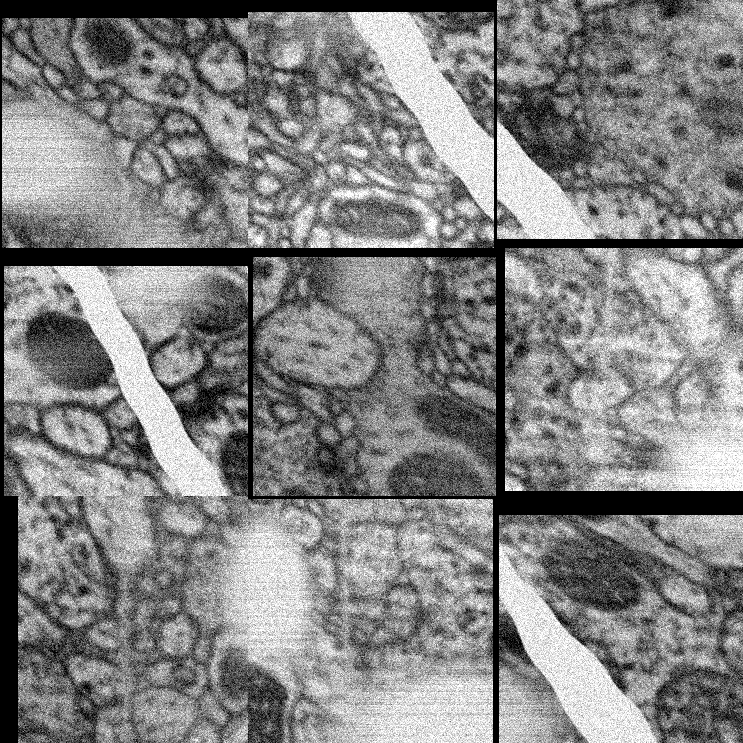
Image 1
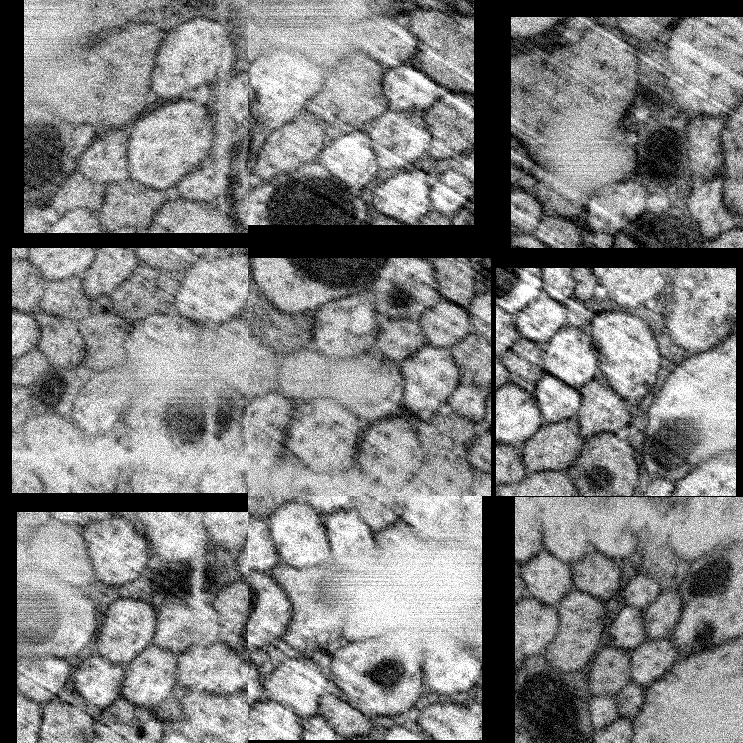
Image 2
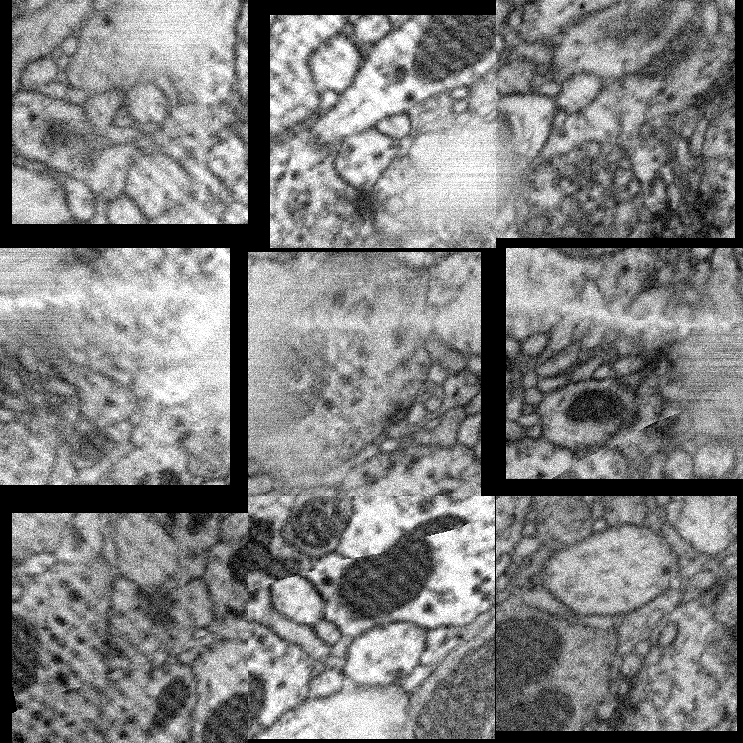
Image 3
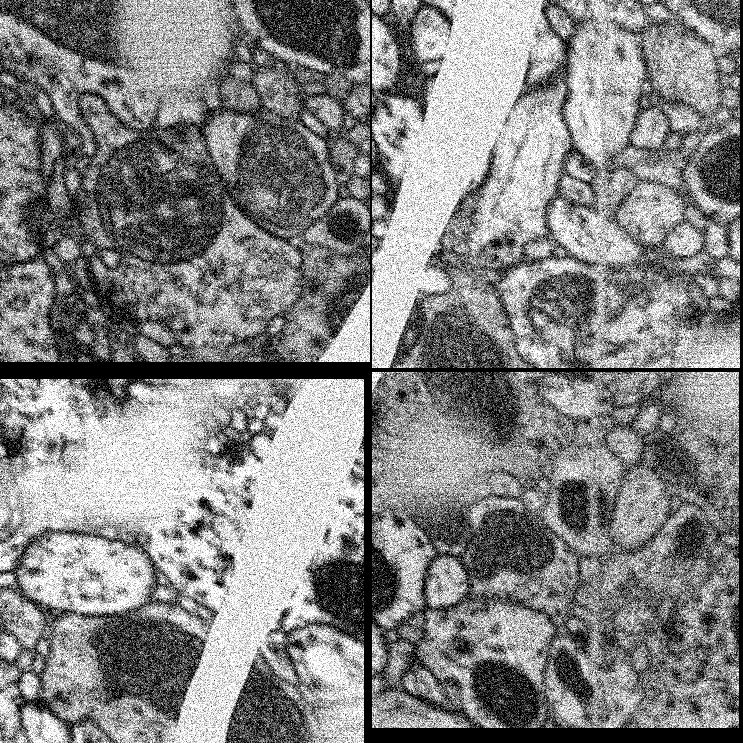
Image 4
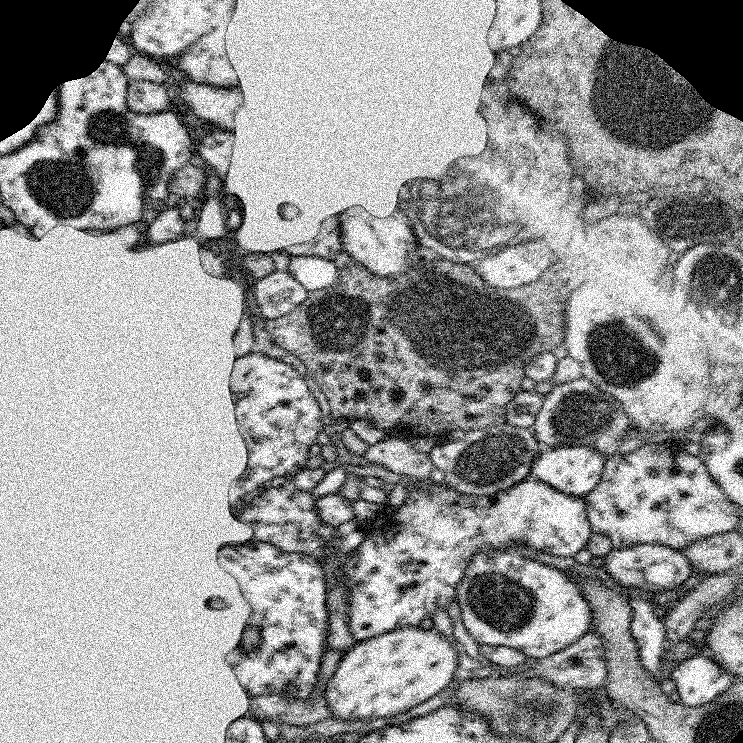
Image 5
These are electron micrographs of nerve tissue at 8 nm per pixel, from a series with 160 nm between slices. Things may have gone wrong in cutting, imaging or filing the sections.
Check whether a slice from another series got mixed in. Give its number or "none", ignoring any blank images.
2

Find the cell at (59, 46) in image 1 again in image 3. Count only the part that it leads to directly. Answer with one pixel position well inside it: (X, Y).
(490, 97)

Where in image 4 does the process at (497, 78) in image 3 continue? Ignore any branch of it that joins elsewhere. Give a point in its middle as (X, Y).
(239, 96)

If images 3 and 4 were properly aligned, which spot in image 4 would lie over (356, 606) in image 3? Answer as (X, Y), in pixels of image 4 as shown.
(378, 596)

